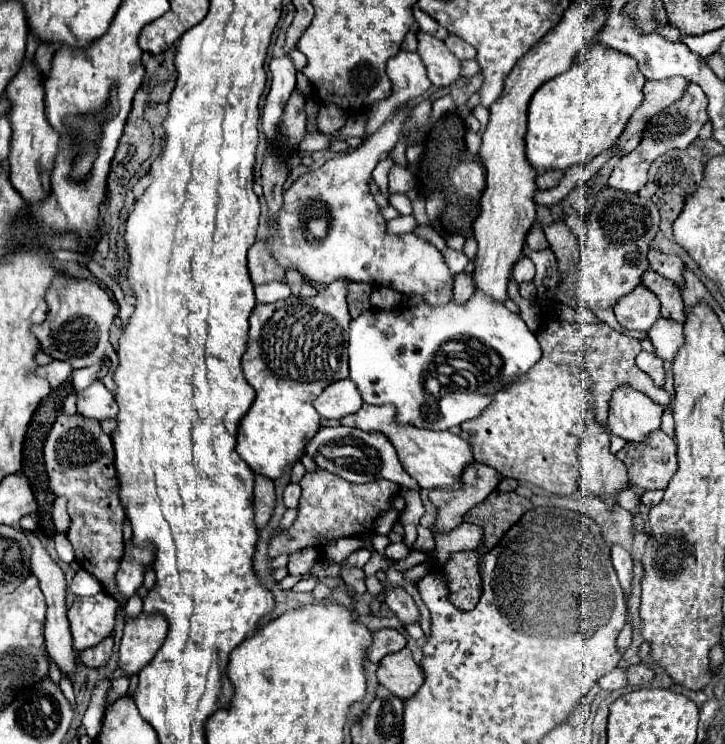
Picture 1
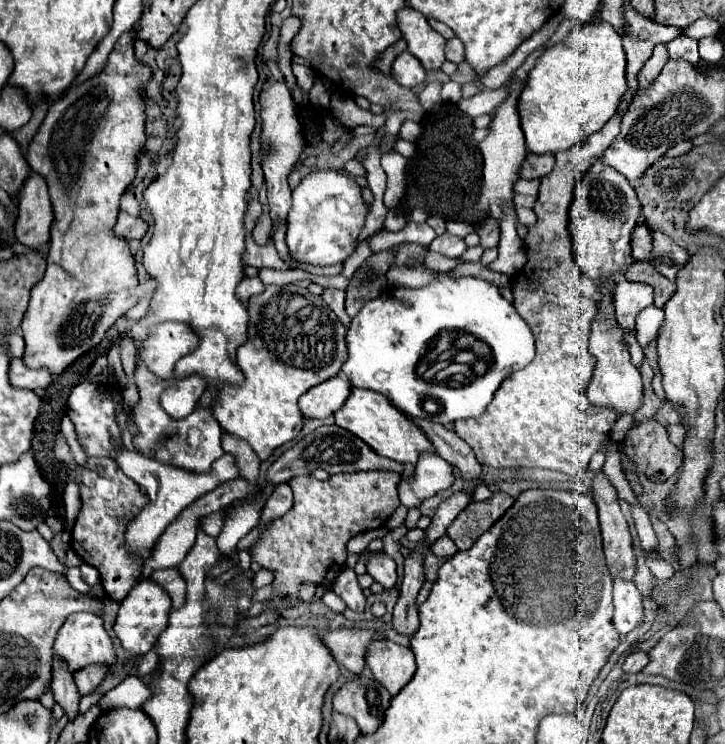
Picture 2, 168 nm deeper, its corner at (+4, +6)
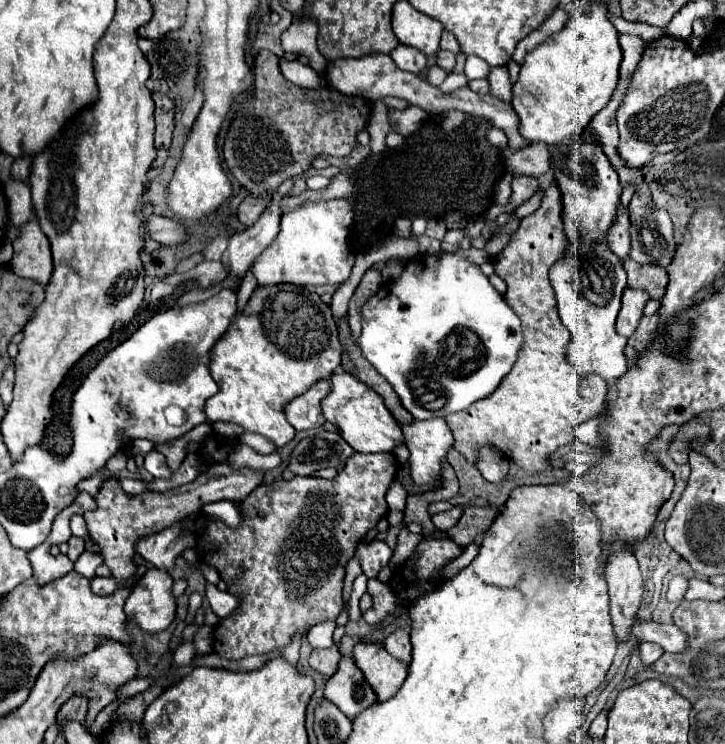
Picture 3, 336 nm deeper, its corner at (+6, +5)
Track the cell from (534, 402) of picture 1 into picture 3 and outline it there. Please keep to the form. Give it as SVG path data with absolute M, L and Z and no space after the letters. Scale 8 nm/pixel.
M553 180L543 194L541 206L531 216L521 220L517 232L511 234L509 244L493 258L497 274L507 282L507 294L503 298L513 308L513 312L521 318L525 342L513 370L503 378L503 382L497 386L497 390L491 396L471 404L467 410L445 416L455 436L455 450L463 454L471 464L477 464L479 450L491 444L503 454L507 454L507 458L511 458L519 468L527 472L551 470L553 468L549 464L551 454L557 448L575 442L575 426L587 422L589 418L595 418L607 406L607 384L602 384L602 378L596 374L582 378L569 362L570 333L559 320L557 306L555 306L555 292L549 280L549 270L555 262L559 262L565 256L565 250L569 246L561 210L563 210L561 190L557 190L557 182Z

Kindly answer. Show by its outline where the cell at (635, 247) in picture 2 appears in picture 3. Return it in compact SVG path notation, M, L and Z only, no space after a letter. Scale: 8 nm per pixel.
M619 208L619 214L617 214L617 220L615 224L611 226L609 234L607 234L607 244L609 248L613 250L613 254L617 254L619 258L625 258L629 256L629 250L631 250L631 234L629 234L629 214L627 214L627 208Z

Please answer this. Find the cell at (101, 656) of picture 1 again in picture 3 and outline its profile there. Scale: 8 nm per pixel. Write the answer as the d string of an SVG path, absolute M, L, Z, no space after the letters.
M73 694L65 706L61 706L59 714L57 714L57 722L61 726L61 718L69 718L69 720L75 720L75 722L83 722L85 718L85 712L87 712L87 698L81 696L81 694Z

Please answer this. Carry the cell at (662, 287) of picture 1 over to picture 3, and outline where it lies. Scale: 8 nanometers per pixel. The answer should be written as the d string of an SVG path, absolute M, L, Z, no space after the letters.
M629 256L623 258L623 268L627 272L627 286L629 288L641 288L649 292L653 300L661 300L667 288L667 272L659 266L643 266L633 262Z

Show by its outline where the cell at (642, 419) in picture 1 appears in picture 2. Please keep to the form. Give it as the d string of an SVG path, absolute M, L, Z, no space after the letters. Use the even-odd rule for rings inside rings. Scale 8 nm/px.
M597 281L597 291L601 293L601 301L597 303L597 313L591 321L591 335L589 335L589 353L595 359L595 371L593 377L587 385L587 395L589 401L593 401L599 407L611 407L619 413L631 413L641 407L643 399L643 383L641 383L641 373L639 369L631 363L627 343L623 341L623 329L619 329L613 313L613 281ZM621 331L621 333L619 333Z

